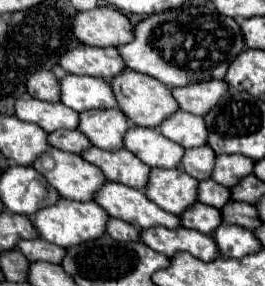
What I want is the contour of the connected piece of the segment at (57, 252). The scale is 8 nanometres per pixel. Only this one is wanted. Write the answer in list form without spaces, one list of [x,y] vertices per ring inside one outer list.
[[[32,238],[32,240],[20,240],[18,242],[18,250],[30,260],[30,262],[36,262],[36,260],[44,260],[44,262],[54,262],[54,264],[60,264],[62,256],[66,254],[64,248],[56,246],[56,244],[50,244],[42,238]]]

